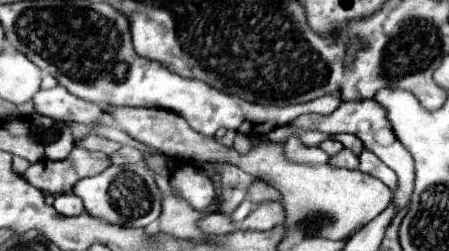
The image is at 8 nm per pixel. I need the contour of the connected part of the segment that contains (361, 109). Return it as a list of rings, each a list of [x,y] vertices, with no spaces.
[[[373,99],[369,101],[349,101],[349,103],[341,103],[331,115],[327,117],[299,117],[295,121],[297,127],[307,129],[307,131],[323,131],[329,135],[337,135],[337,133],[353,133],[355,137],[359,137],[363,141],[363,147],[371,153],[375,153],[387,167],[391,167],[397,177],[399,177],[399,189],[395,191],[395,203],[397,203],[397,211],[403,209],[413,193],[413,181],[415,181],[415,169],[413,169],[413,159],[411,155],[403,149],[403,145],[397,141],[397,137],[393,137],[391,125],[385,117],[385,111],[381,109],[381,105],[377,105]]]

